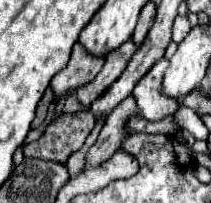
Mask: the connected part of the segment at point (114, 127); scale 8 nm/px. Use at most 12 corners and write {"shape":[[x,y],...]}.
{"shape":[[132,96],[106,118],[84,168],[112,158],[128,136],[126,122],[138,114]]}

